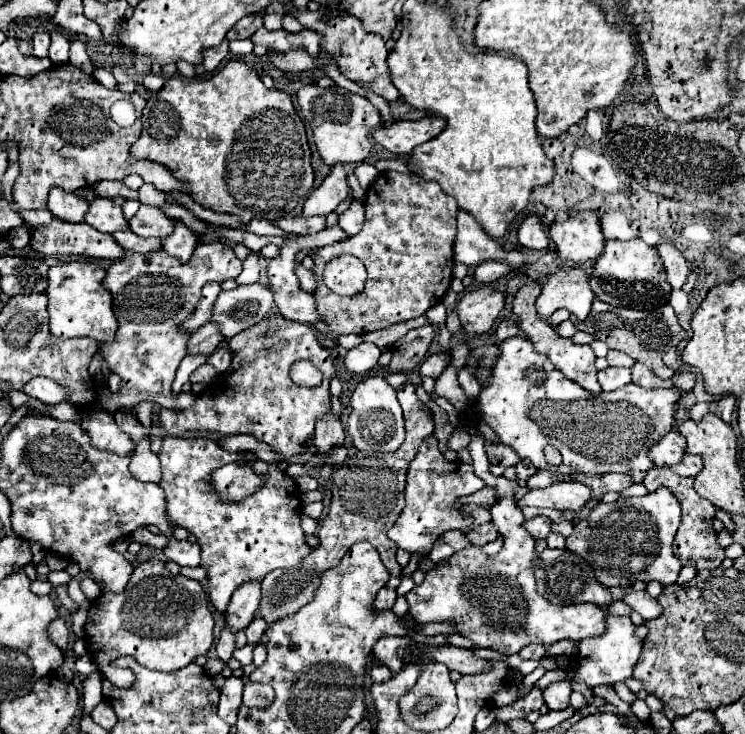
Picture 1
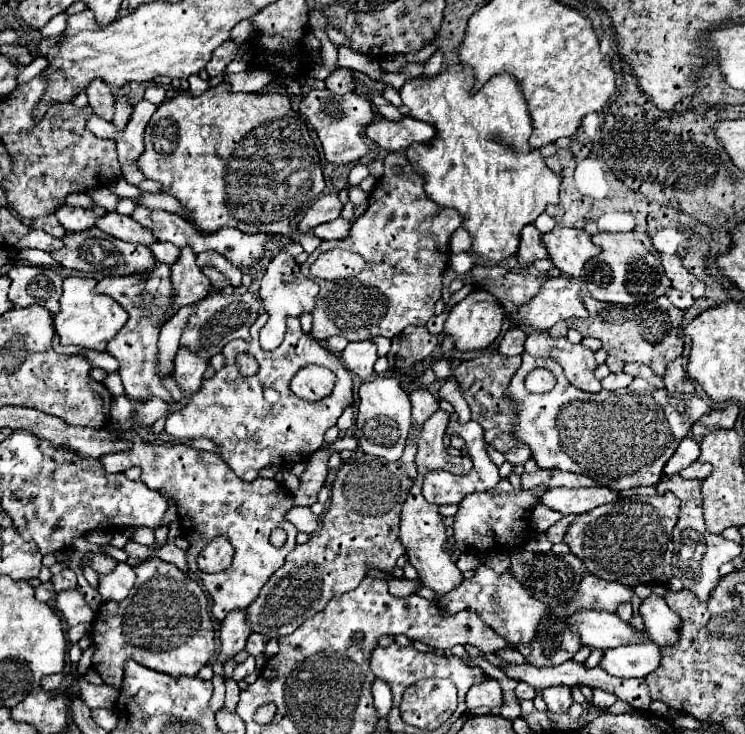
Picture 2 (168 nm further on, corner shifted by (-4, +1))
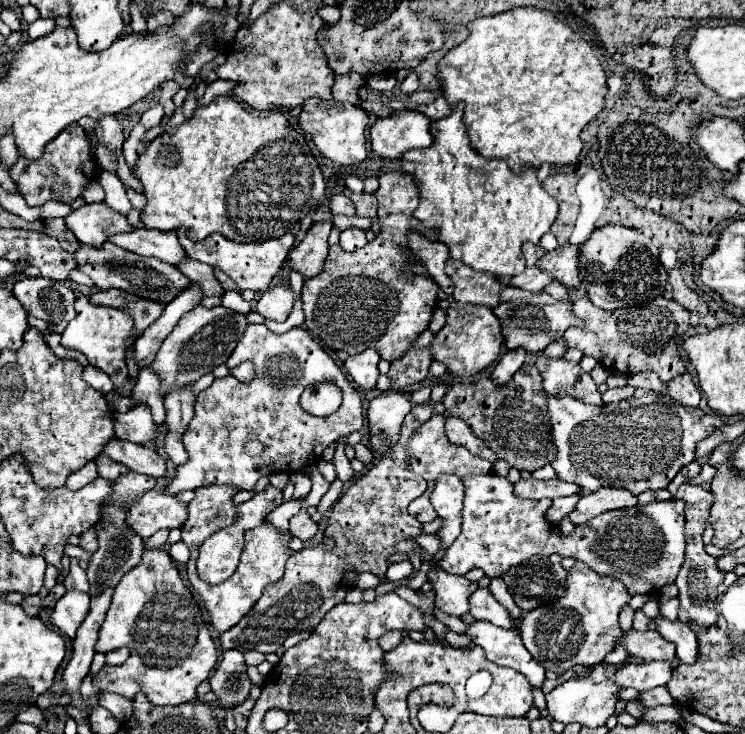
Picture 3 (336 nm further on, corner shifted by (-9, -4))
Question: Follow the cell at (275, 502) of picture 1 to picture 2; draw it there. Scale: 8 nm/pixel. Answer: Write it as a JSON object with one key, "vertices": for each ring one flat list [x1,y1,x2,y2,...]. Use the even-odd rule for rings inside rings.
{"vertices":[[136,431,122,433,128,439,134,439,134,451,122,455,104,455,102,465,108,473,124,473,126,469,140,467,142,481,172,499,178,505,180,533,188,539,190,547,186,551,186,561,192,573,204,583,210,599,212,599,212,617,222,621,234,609,246,609,260,593,270,575,284,565,286,553,290,553,296,545,298,529,292,523,286,523,284,513,292,507,292,499,288,491,278,485,274,479,254,479,252,483,240,481,230,467,226,467,224,459,216,453,196,451,188,445,150,445,144,443],[274,527,282,527,288,531,288,541,284,547,274,547,270,543,270,531],[226,535,234,545,234,561,228,571,222,573,202,573,196,565,196,557,202,547,210,543,210,539]]}

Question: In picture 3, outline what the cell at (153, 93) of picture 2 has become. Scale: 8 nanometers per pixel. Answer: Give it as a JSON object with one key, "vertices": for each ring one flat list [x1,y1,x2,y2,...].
{"vertices":[[155,104,155,106,151,106,147,112,143,112,141,122,145,124,145,128,153,128,155,124,161,122,163,114,165,114,165,112,163,112,163,106,161,106,161,104]]}

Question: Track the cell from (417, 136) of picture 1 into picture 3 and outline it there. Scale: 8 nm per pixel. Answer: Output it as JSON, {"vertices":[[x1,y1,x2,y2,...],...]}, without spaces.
{"vertices":[[399,110,389,118,379,118,369,128,371,148,383,158,401,158,407,150,433,144,429,118,417,110]]}

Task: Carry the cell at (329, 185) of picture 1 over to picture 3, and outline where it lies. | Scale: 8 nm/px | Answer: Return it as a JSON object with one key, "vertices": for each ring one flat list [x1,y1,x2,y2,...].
{"vertices":[[315,222,305,238,291,250,289,266,299,270,305,278,313,278,323,270,323,262,327,258,327,238,333,230,333,222]]}

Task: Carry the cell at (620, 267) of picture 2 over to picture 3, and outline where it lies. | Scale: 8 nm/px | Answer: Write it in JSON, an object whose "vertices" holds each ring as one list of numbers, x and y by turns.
{"vertices":[[603,226,581,244,579,276,587,286,589,300,603,310,627,308,631,304,647,304,665,292,667,270,659,260,659,248,639,230,625,226]]}

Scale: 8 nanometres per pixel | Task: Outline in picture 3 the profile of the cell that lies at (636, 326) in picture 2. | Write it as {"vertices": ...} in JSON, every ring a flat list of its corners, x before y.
{"vertices":[[663,296,657,298,657,304,651,302,643,308,619,308,613,312,599,310,581,298,573,302,573,312,585,320,583,328,569,328,563,338,567,348,579,348,584,356,593,356,605,368,621,374,637,374,641,370,653,370,661,380,669,382,673,376,685,372,685,362,681,358,681,344,689,328,689,312,681,308,675,300]]}

